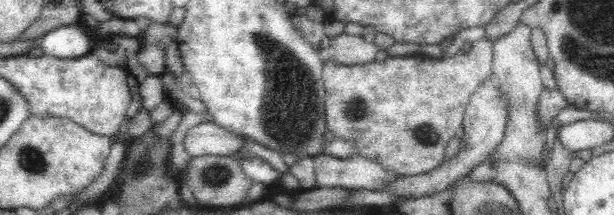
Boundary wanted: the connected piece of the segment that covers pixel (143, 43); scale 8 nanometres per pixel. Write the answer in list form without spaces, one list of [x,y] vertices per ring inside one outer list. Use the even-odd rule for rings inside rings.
[[[150,20],[147,29],[140,34],[140,48],[137,53],[138,62],[144,66],[148,75],[165,74],[164,48],[158,40],[173,36],[176,28],[169,23],[159,23]]]

